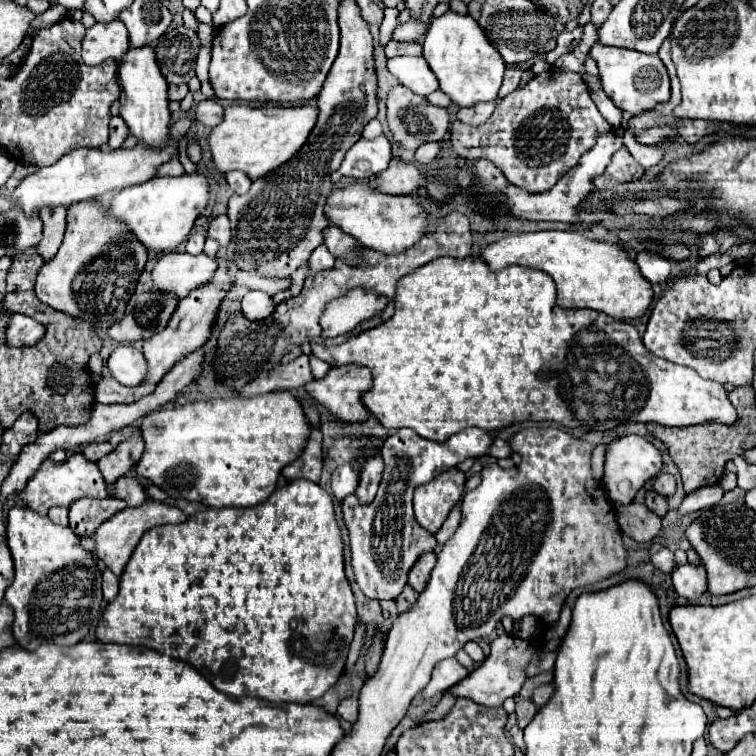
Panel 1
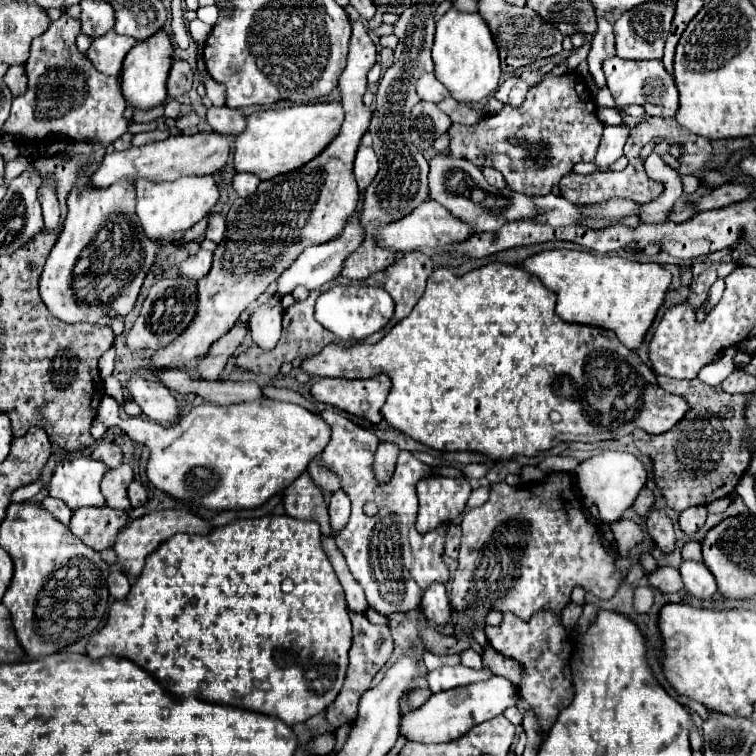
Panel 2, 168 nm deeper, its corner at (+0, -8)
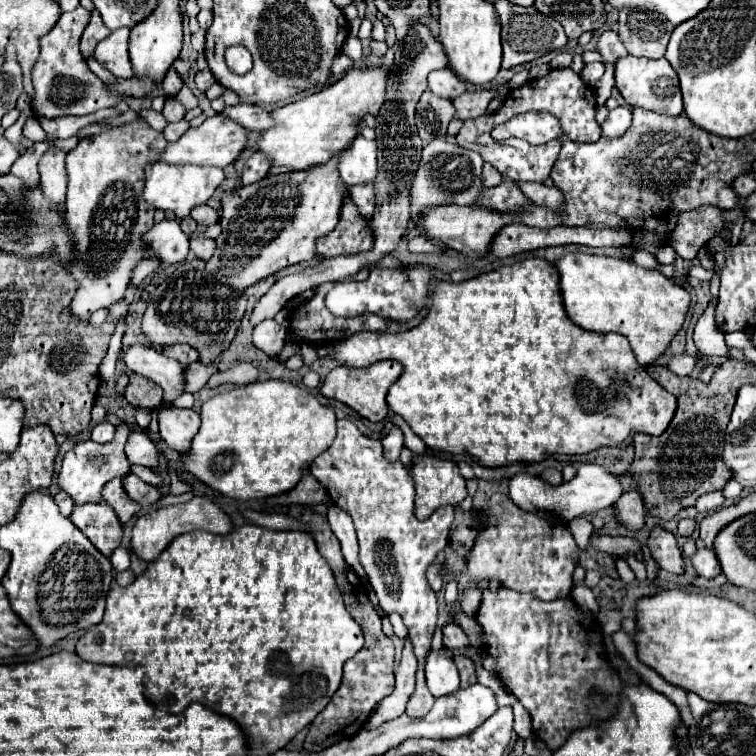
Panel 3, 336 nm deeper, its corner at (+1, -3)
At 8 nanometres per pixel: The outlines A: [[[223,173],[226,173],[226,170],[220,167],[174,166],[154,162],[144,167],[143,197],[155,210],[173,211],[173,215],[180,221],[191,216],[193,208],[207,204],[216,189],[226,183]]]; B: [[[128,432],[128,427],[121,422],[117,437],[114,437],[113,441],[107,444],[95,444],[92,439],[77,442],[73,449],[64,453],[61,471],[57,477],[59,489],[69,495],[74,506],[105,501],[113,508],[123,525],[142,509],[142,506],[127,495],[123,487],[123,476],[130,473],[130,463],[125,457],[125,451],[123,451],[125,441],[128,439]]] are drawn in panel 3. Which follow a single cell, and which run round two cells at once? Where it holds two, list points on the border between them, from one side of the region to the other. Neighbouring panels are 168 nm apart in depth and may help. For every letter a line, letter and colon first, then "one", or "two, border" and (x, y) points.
A: one
B: two, border (122, 476), (111, 478), (102, 487), (102, 500)

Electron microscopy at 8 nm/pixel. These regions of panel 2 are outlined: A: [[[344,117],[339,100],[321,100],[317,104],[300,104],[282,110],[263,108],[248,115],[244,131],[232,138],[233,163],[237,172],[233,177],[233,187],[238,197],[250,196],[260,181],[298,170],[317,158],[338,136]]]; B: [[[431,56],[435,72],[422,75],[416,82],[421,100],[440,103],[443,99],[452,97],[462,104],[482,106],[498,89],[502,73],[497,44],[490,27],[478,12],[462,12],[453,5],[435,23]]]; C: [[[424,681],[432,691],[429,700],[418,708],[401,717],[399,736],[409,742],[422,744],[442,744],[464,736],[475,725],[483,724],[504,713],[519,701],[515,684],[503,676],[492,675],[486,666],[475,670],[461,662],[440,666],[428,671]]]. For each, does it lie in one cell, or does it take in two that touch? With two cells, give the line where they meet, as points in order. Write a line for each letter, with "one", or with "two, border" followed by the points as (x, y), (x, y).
A: two, border (237, 172), (249, 171), (255, 173), (261, 180)
B: two, border (432, 73), (442, 84), (451, 96)
C: two, border (492, 675), (484, 681), (476, 681), (432, 693)

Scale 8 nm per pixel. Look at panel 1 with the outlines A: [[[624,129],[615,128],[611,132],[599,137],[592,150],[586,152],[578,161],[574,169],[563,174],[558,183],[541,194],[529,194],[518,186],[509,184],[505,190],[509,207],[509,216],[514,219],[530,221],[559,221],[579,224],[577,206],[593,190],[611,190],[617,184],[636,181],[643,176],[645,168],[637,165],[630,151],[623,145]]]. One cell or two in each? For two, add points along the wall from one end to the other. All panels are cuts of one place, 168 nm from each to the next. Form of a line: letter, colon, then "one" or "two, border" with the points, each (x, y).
A: two, border (623, 145), (611, 156), (603, 171), (593, 180), (596, 188)

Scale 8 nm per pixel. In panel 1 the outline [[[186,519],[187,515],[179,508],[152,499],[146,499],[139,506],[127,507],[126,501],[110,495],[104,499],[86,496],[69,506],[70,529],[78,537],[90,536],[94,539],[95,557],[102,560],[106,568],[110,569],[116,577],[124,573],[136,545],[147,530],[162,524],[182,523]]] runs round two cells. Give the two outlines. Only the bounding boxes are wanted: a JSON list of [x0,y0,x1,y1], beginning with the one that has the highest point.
[[69,495,126,537],[91,499,187,577]]

